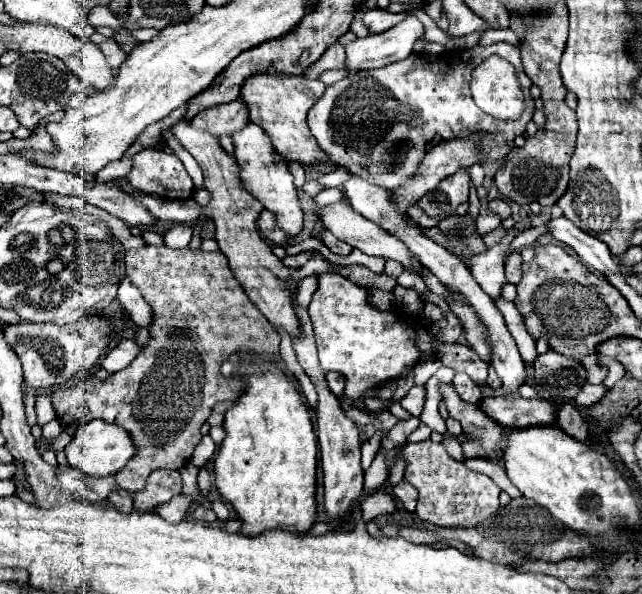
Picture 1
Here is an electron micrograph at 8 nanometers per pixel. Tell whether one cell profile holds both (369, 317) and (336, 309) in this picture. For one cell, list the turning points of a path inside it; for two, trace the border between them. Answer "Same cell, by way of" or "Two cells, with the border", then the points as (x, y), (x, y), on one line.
Same cell, by way of (354, 310)

